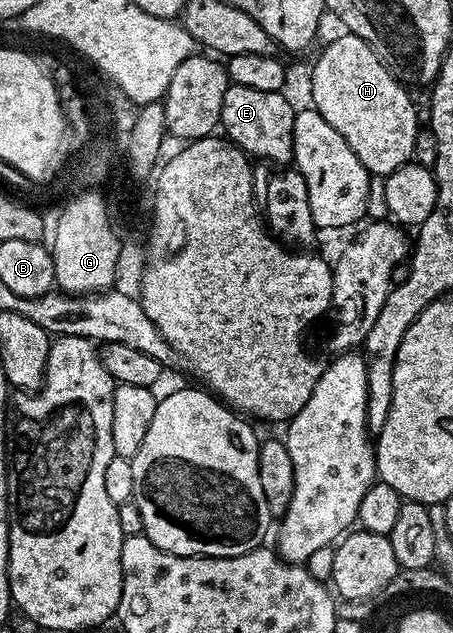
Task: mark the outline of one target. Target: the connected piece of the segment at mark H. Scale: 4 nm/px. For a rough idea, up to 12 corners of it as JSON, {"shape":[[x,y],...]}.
{"shape":[[355,33],[310,73],[312,107],[387,178],[418,145],[407,86]]}

